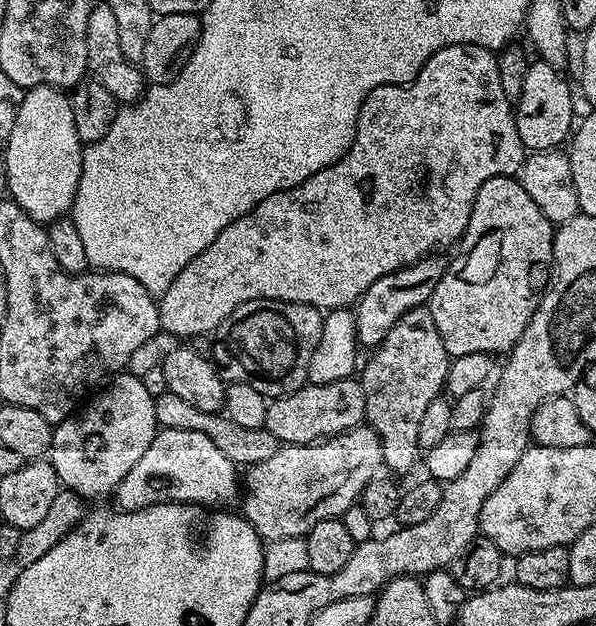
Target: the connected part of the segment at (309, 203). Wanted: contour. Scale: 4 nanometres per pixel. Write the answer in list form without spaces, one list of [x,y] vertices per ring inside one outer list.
[[[446,45],[443,49],[437,49],[431,57],[424,63],[424,67],[416,75],[416,79],[412,79],[409,85],[381,85],[376,87],[362,100],[362,109],[358,113],[358,130],[354,136],[354,142],[348,147],[348,151],[336,163],[332,163],[328,167],[324,167],[320,171],[316,171],[316,175],[312,175],[308,179],[304,179],[304,183],[300,183],[291,189],[282,189],[279,193],[268,195],[268,199],[264,199],[252,211],[248,211],[248,215],[244,215],[240,219],[236,219],[228,227],[224,227],[224,231],[220,231],[220,235],[216,235],[216,239],[212,239],[212,243],[204,251],[200,251],[200,255],[196,255],[196,259],[192,259],[190,263],[182,271],[180,275],[176,275],[176,279],[172,279],[172,283],[168,287],[168,291],[164,291],[158,298],[158,314],[160,315],[160,323],[162,324],[161,332],[171,333],[174,337],[202,337],[213,334],[215,329],[220,327],[220,323],[224,323],[224,319],[228,319],[228,315],[232,315],[232,311],[236,311],[236,307],[240,307],[249,301],[258,301],[264,299],[272,299],[273,301],[291,301],[292,303],[300,303],[301,305],[311,305],[314,309],[329,311],[331,309],[345,309],[353,306],[358,298],[362,296],[364,291],[368,291],[368,287],[372,287],[372,283],[376,283],[376,279],[380,279],[384,275],[388,275],[397,269],[408,267],[412,263],[422,260],[427,254],[434,255],[445,245],[453,246],[455,243],[461,242],[462,234],[468,227],[468,219],[472,215],[472,207],[476,195],[480,191],[480,187],[484,187],[484,183],[490,177],[514,177],[521,174],[522,162],[526,160],[528,151],[520,143],[520,135],[516,131],[516,123],[514,122],[514,105],[510,104],[507,96],[504,95],[503,86],[500,83],[500,67],[498,66],[498,57],[495,50],[485,49],[479,45]]]

